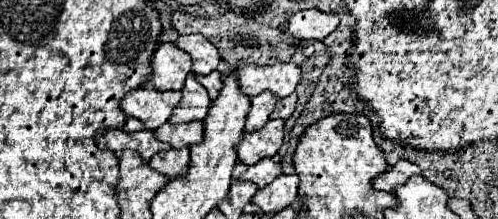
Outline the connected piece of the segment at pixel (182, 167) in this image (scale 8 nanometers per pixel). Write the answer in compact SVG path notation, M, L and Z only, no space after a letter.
M169 149L161 151L155 157L151 157L151 169L167 175L167 177L179 177L185 175L189 169L189 149Z

